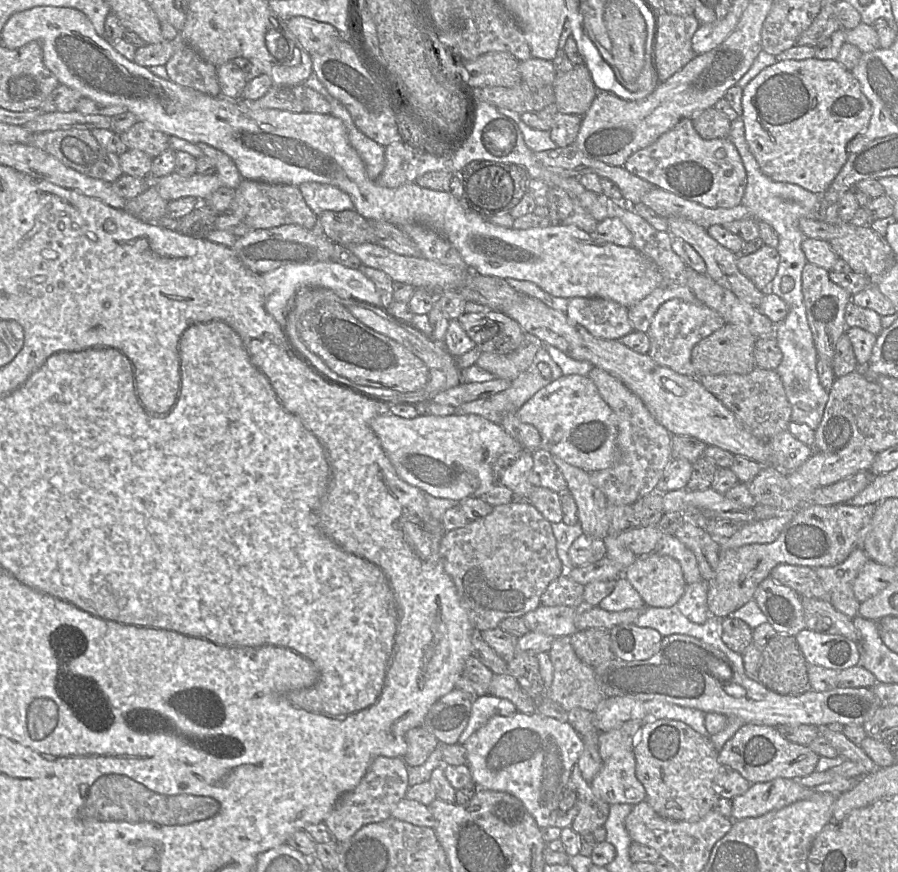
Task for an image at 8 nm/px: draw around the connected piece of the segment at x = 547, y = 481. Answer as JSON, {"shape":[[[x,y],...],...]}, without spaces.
{"shape":[[[543,447],[532,452],[533,467],[529,473],[529,482],[532,486],[545,487],[558,494],[569,492],[564,475],[552,457]]]}

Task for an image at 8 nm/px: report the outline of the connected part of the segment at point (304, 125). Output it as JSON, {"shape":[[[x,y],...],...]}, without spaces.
{"shape":[[[37,6],[14,13],[5,23],[2,45],[20,48],[31,41],[40,42],[45,66],[55,75],[59,84],[77,90],[83,98],[105,105],[125,106],[138,121],[145,122],[168,136],[191,143],[204,143],[227,154],[245,180],[270,184],[299,186],[304,182],[318,182],[337,187],[347,193],[354,210],[367,220],[378,220],[396,226],[421,224],[445,237],[460,253],[472,272],[483,276],[513,278],[535,283],[553,297],[596,297],[613,300],[627,308],[650,294],[661,282],[656,263],[632,246],[619,246],[595,240],[591,234],[574,225],[549,225],[542,228],[514,229],[490,223],[472,210],[464,201],[447,191],[422,188],[416,183],[386,188],[368,178],[364,163],[350,145],[342,121],[331,114],[294,113],[278,109],[250,110],[236,101],[210,96],[190,87],[153,74],[118,53],[113,43],[99,36],[84,13],[73,8]]]}

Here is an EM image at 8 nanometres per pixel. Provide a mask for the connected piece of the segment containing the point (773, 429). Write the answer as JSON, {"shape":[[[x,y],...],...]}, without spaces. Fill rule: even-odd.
{"shape":[[[755,367],[748,374],[705,375],[699,377],[698,380],[736,416],[753,436],[769,440],[788,429],[792,409],[776,370]]]}

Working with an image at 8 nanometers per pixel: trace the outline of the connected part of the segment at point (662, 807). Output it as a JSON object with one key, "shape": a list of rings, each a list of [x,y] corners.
{"shape":[[[646,720],[635,742],[634,756],[635,773],[645,788],[645,800],[658,815],[674,821],[694,822],[713,811],[721,797],[717,790],[718,784],[722,782],[728,769],[718,761],[718,752],[709,737],[678,720]]]}

